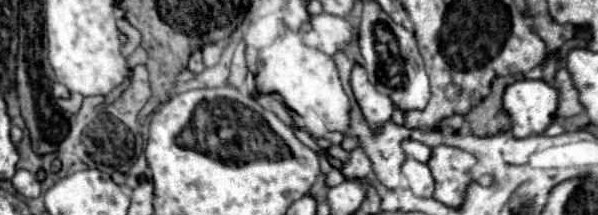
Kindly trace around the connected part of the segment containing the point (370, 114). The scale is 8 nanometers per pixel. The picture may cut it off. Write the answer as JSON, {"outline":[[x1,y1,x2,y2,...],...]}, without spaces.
{"outline":[[359,63,353,65,349,83,351,83,353,95,357,99,357,105,359,105,361,113,365,115,365,121,369,123,369,127,375,133,379,133,383,129,383,125,389,123,393,105,389,105,389,101,385,101,385,97,381,97,381,93,377,93,373,89,373,85,369,85,363,65,359,65]]}

